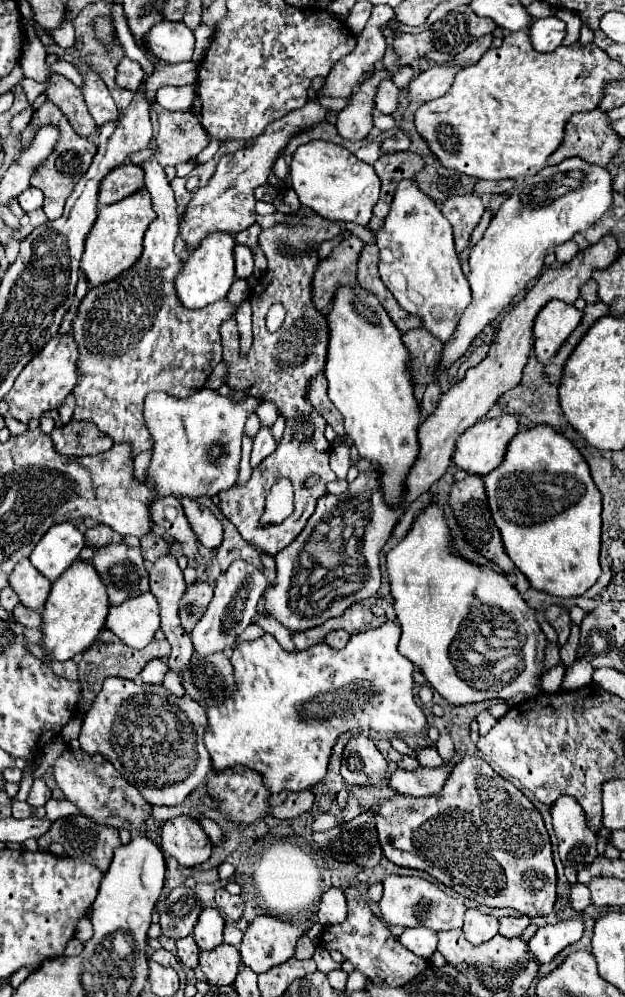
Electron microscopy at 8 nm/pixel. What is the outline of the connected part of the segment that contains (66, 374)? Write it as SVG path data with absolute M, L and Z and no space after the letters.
M73 333L51 337L45 349L29 365L19 373L13 389L7 393L5 401L9 403L9 411L21 423L27 423L33 417L43 417L47 411L57 411L65 397L73 393L77 385L77 343L73 341Z

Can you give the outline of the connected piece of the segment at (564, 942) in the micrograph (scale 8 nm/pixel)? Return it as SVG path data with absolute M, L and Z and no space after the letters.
M575 917L569 921L559 921L555 925L539 927L535 937L527 941L529 955L539 961L539 965L549 963L561 949L579 941L583 935L583 919Z

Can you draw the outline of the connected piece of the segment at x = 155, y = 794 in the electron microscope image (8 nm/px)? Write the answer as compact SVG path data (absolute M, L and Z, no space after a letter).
M109 677L85 713L79 743L89 755L101 753L141 791L151 805L179 805L213 773L203 745L205 709L187 697L171 695L163 685L143 685Z

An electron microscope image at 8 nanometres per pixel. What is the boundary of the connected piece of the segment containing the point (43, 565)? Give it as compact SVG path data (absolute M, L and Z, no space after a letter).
M65 521L53 525L45 537L41 537L29 559L39 573L55 581L79 557L79 551L83 547L85 535L79 531L79 527Z

